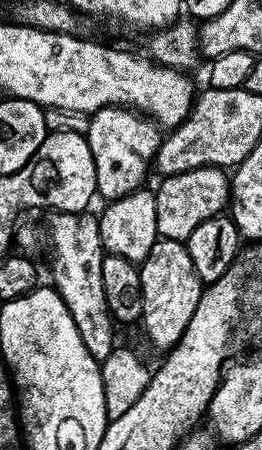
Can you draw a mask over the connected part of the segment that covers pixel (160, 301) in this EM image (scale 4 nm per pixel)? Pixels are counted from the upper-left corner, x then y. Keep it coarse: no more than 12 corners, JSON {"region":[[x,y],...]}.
{"region":[[180,239],[140,264],[145,335],[172,349],[203,284]]}

